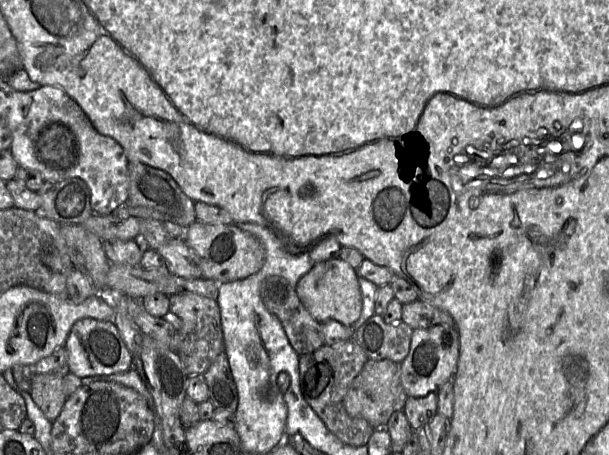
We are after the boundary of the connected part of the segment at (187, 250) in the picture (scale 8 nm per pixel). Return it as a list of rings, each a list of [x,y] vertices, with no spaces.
[[[171,239],[156,250],[170,274],[184,279],[202,278],[200,259],[183,239]]]

